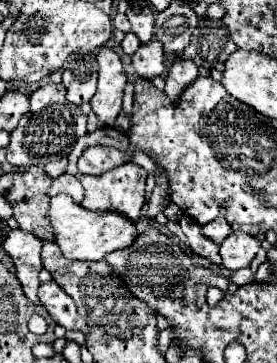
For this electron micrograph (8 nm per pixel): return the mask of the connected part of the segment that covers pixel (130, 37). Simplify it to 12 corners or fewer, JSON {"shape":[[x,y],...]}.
{"shape":[[128,32],[122,40],[122,50],[132,54],[138,50],[140,40]]}

